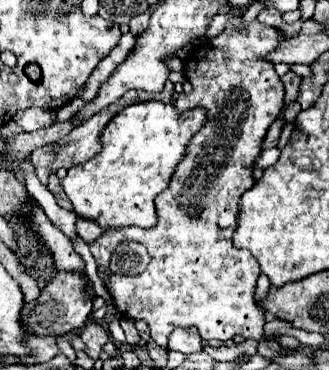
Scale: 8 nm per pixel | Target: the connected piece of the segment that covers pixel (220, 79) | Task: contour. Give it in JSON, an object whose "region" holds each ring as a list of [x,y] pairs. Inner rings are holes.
{"region":[[[241,16],[227,22],[225,30],[195,46],[185,58],[185,76],[191,82],[193,90],[189,94],[181,94],[175,100],[175,108],[179,112],[191,108],[203,108],[207,112],[207,120],[203,130],[199,130],[191,144],[187,144],[187,152],[183,160],[175,168],[175,176],[171,176],[171,184],[155,198],[157,208],[157,224],[149,230],[143,228],[119,228],[105,230],[93,244],[91,254],[99,266],[109,266],[109,258],[113,248],[119,242],[135,240],[147,246],[151,262],[145,272],[137,276],[115,276],[109,274],[109,294],[115,300],[117,310],[131,318],[147,322],[153,340],[167,348],[167,338],[175,328],[197,326],[203,340],[231,340],[241,334],[243,338],[261,340],[263,338],[263,310],[255,304],[255,284],[261,274],[259,262],[251,256],[251,252],[237,250],[233,246],[233,232],[237,228],[239,216],[239,200],[243,192],[247,192],[253,180],[253,168],[261,154],[263,138],[277,118],[283,106],[283,82],[273,70],[273,64],[265,60],[265,56],[275,50],[279,44],[279,32],[261,22],[243,22]]]}

